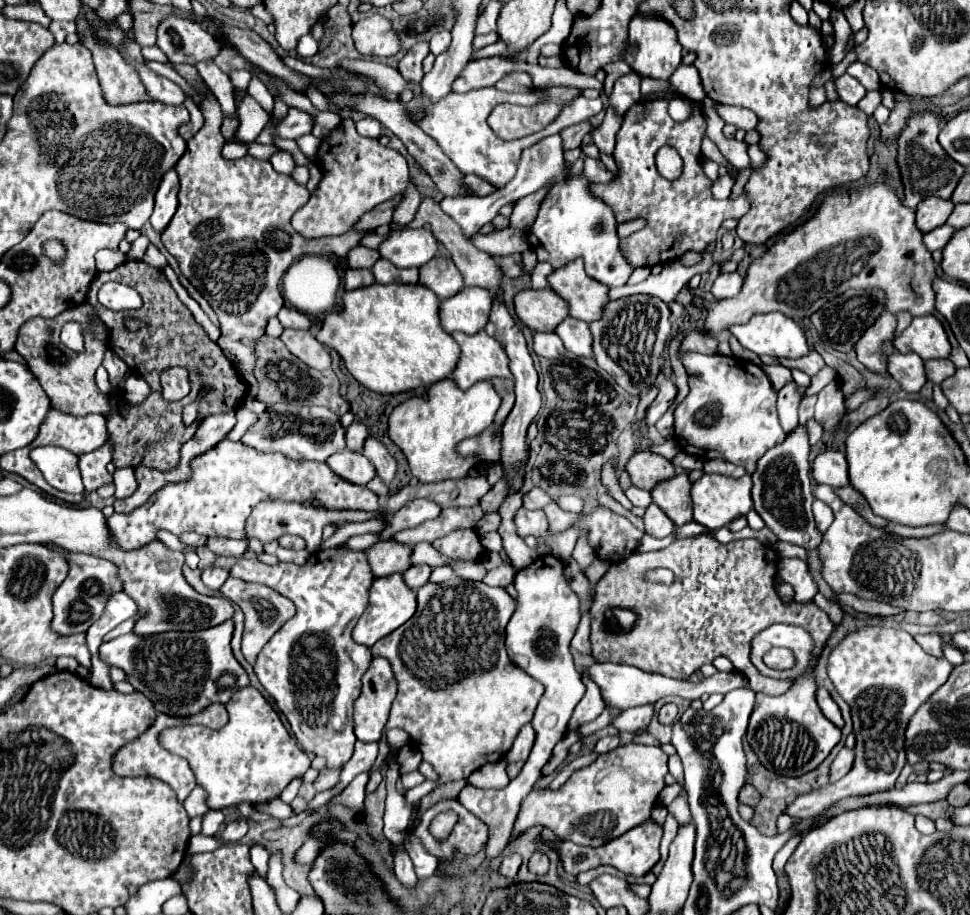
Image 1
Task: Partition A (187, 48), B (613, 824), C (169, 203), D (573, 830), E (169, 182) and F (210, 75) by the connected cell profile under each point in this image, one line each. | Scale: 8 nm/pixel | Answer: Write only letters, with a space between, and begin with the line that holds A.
A
B D
C E
F

